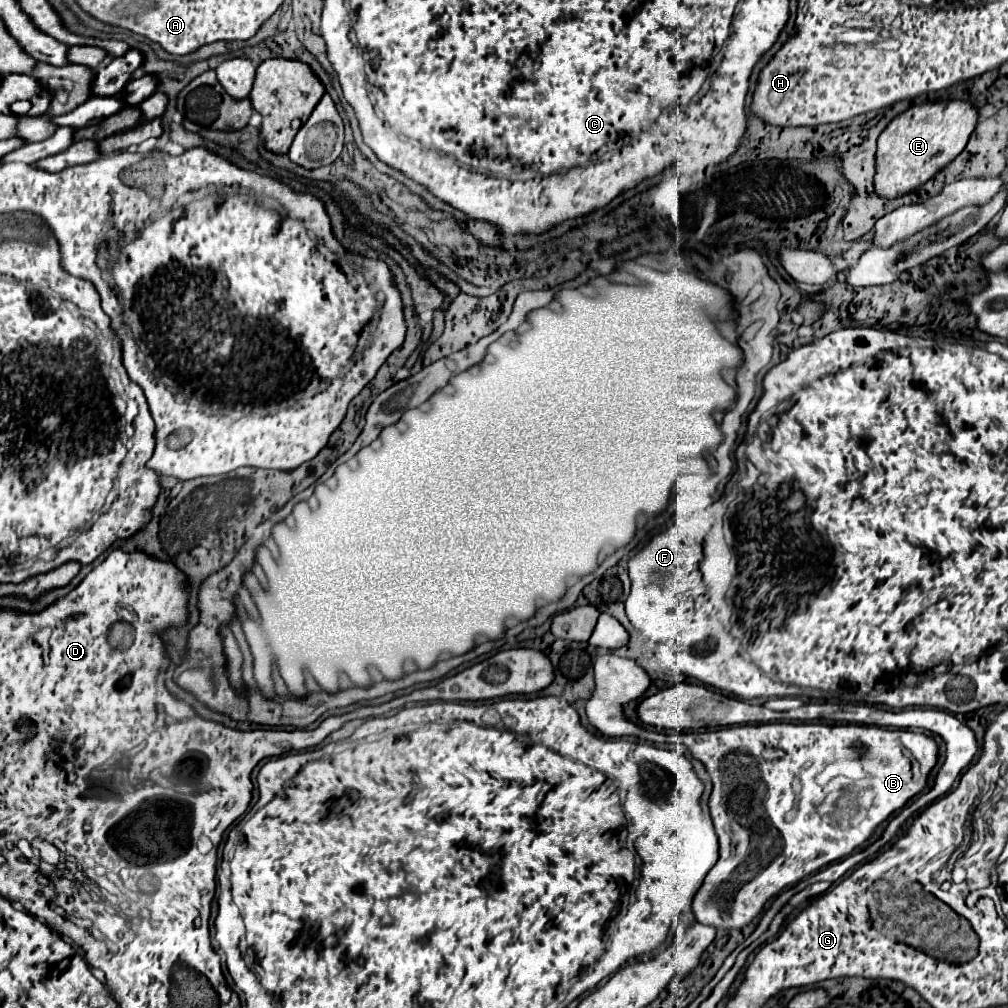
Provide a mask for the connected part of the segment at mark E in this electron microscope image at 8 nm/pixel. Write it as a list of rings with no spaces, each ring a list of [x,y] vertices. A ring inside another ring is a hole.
[[[961,99],[913,105],[911,109],[895,117],[895,121],[891,121],[877,139],[875,153],[877,195],[881,195],[883,199],[897,199],[919,189],[963,151],[975,125],[977,125],[975,109],[971,107],[971,103]]]

